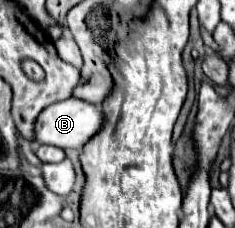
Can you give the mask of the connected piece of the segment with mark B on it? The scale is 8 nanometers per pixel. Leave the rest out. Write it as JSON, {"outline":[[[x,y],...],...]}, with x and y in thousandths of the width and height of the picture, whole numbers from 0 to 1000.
{"outline":[[[285,430],[200,465],[149,535],[149,623],[251,649],[353,640],[438,544],[438,500],[387,447]]]}

